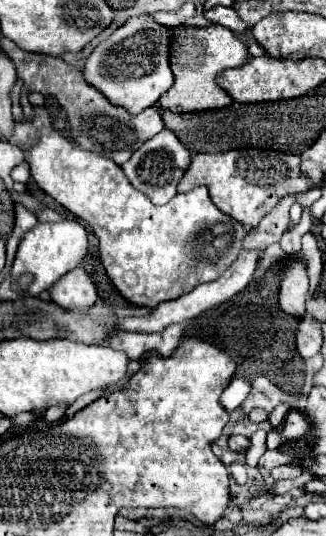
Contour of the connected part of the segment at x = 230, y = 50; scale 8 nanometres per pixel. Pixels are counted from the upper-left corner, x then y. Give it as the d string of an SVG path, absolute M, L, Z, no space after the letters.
M179 25L173 27L173 45L171 45L171 69L175 75L173 87L161 95L159 105L171 109L173 113L187 111L205 111L205 109L221 109L233 103L229 93L219 87L217 75L231 67L241 67L251 59L247 43L237 37L231 29L223 25L207 25L207 27L189 27Z

